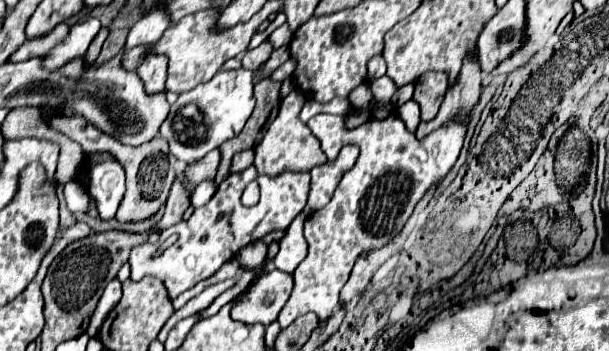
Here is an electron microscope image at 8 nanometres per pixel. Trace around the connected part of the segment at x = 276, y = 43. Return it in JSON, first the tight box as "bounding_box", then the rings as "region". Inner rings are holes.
{"bounding_box":[269,23,293,49],"region":[[[285,23],[285,25],[277,27],[277,29],[275,29],[275,31],[269,35],[269,41],[273,43],[273,47],[275,47],[275,49],[279,49],[279,47],[283,47],[283,45],[289,45],[291,37],[293,37],[293,33],[291,33],[289,25]]]}

